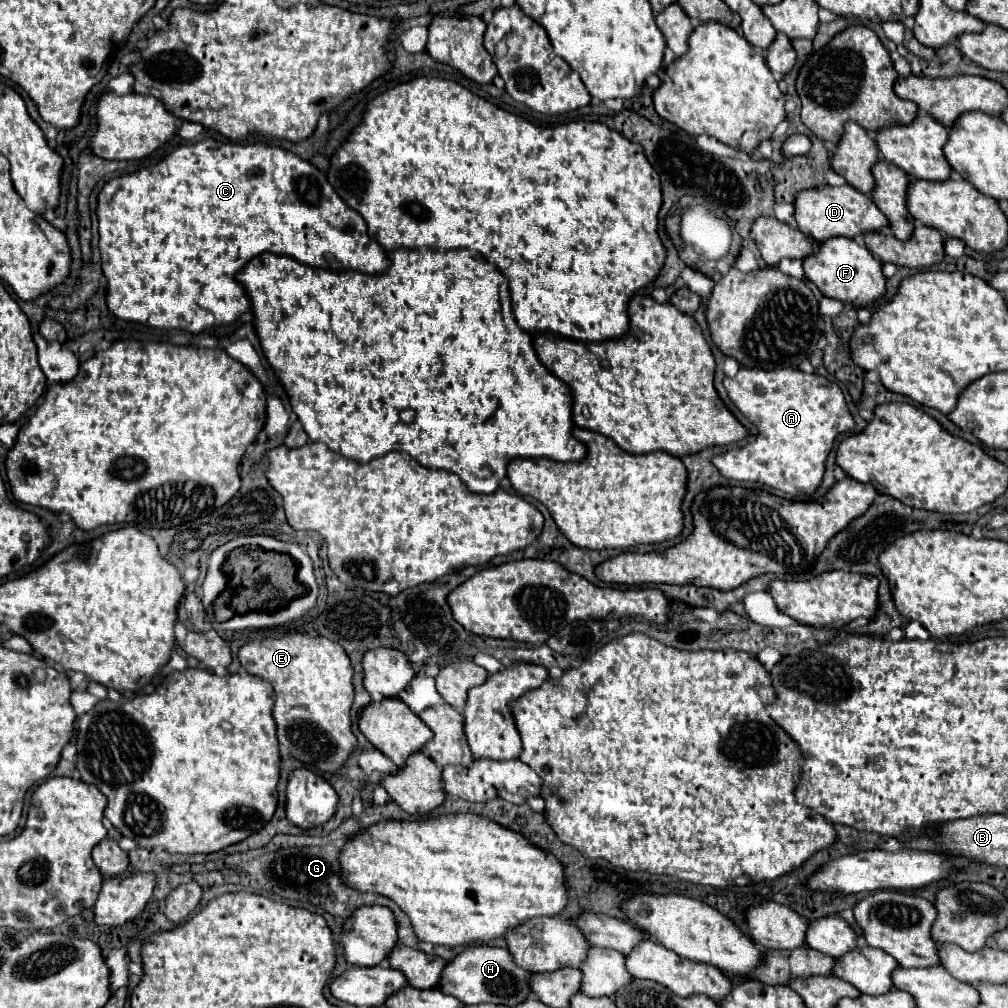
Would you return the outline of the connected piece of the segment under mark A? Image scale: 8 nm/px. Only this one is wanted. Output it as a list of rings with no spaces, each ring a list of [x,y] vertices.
[[[740,368],[734,378],[724,378],[724,386],[728,390],[730,400],[746,414],[754,426],[758,428],[758,436],[754,442],[738,450],[728,450],[712,460],[712,464],[720,470],[722,476],[746,482],[760,482],[768,488],[778,488],[792,496],[814,496],[818,486],[824,480],[826,458],[834,446],[834,440],[856,428],[856,422],[846,406],[844,394],[838,384],[830,382],[818,374],[806,374],[802,370],[776,368],[776,370],[760,370],[760,368]]]

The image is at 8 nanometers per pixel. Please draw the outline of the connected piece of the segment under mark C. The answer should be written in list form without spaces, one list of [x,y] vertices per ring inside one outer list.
[[[206,138],[198,144],[184,144],[176,148],[172,154],[168,154],[162,162],[158,162],[154,168],[144,168],[138,172],[132,172],[122,178],[110,180],[102,190],[98,198],[98,232],[100,232],[100,252],[102,252],[102,270],[108,280],[108,308],[114,316],[128,320],[128,322],[142,322],[154,328],[178,328],[186,330],[190,334],[204,332],[212,326],[228,326],[236,322],[246,310],[250,310],[250,298],[242,284],[236,280],[236,272],[240,272],[252,258],[256,258],[262,252],[272,254],[284,254],[290,258],[296,258],[302,264],[324,268],[324,270],[358,270],[364,274],[378,274],[384,272],[390,266],[390,258],[386,256],[386,250],[368,236],[366,222],[358,212],[354,212],[332,188],[326,174],[318,170],[314,164],[302,160],[294,152],[266,146],[266,144],[248,144],[242,146],[238,142],[218,142],[214,138]]]

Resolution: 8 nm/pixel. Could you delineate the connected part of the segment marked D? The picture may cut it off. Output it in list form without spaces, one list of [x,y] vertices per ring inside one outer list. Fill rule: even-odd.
[[[844,184],[840,188],[826,186],[826,188],[812,188],[812,190],[800,192],[796,196],[794,206],[796,206],[794,218],[798,222],[798,230],[802,230],[808,238],[812,236],[812,240],[816,242],[824,242],[824,240],[838,238],[838,236],[858,238],[860,234],[888,228],[886,216],[882,216],[882,212],[872,202],[872,198],[858,192],[850,184]]]

